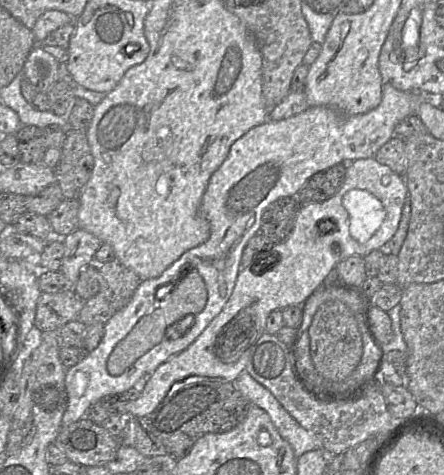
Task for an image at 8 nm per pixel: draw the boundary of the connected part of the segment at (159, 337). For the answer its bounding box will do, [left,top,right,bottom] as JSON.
[62,83,427,427]

